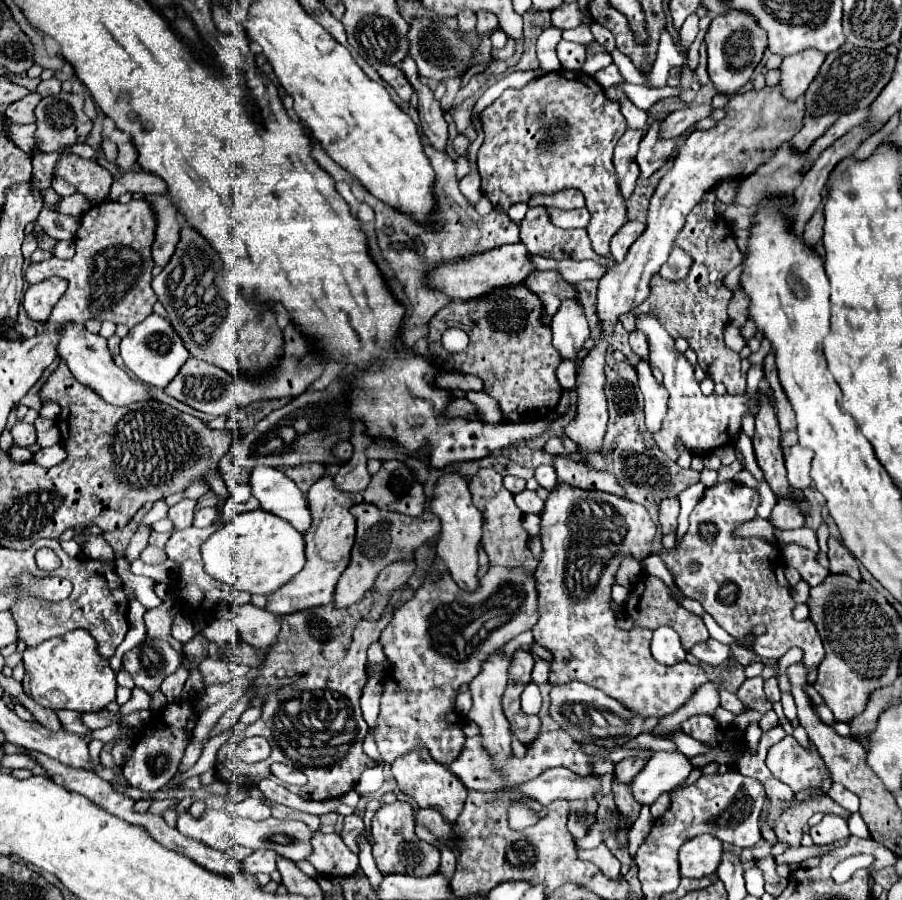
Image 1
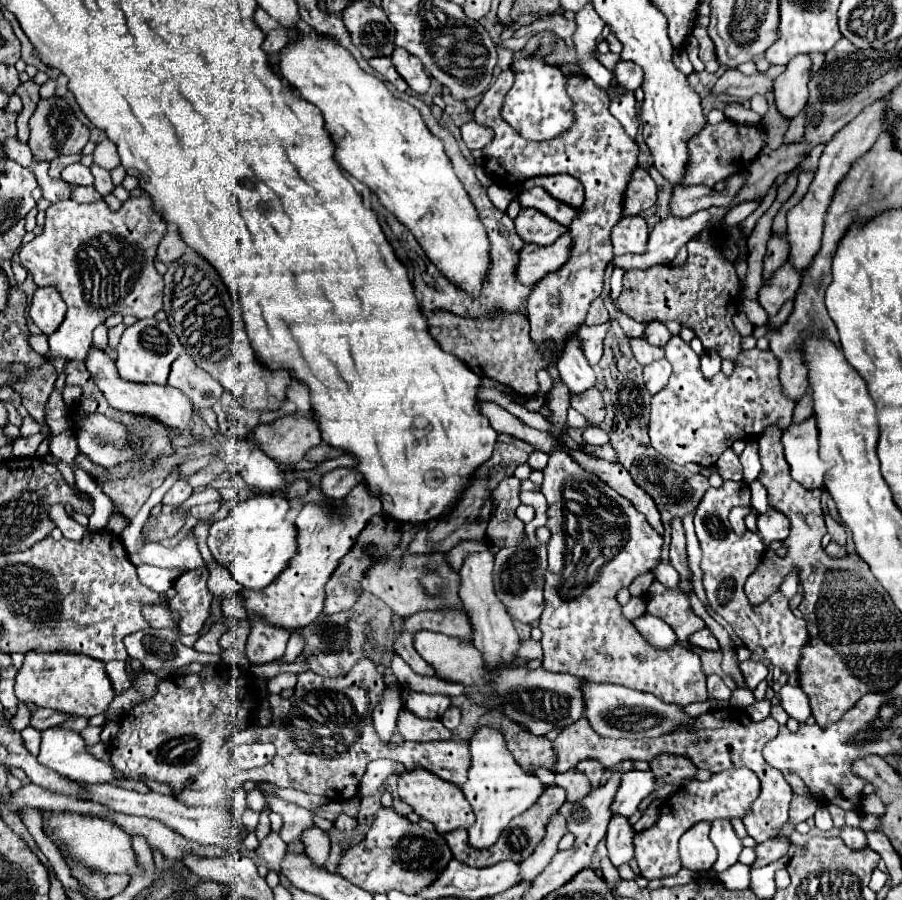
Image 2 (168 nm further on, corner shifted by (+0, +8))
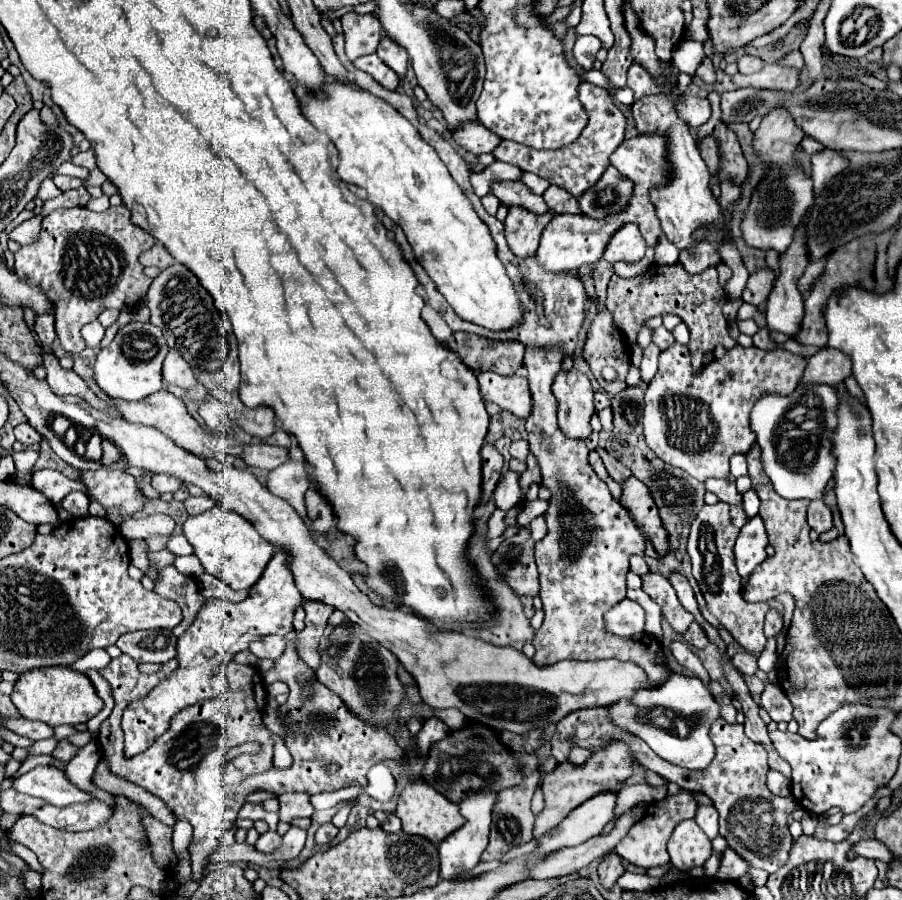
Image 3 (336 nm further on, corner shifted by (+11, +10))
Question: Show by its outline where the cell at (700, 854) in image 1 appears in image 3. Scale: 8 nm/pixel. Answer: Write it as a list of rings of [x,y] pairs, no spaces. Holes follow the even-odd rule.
[[[684,820],[676,826],[668,840],[668,854],[674,868],[688,872],[710,858],[712,844],[694,820]]]

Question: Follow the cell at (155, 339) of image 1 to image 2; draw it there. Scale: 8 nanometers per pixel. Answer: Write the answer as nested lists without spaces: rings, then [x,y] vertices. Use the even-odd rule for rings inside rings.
[[[145,318],[145,320],[137,320],[133,326],[129,326],[123,336],[121,342],[117,346],[117,370],[121,374],[121,378],[131,380],[131,382],[153,382],[153,384],[165,384],[167,376],[169,376],[169,368],[173,364],[173,360],[181,354],[183,346],[177,338],[177,334],[171,330],[171,326],[167,324],[167,320],[159,322],[157,318]]]

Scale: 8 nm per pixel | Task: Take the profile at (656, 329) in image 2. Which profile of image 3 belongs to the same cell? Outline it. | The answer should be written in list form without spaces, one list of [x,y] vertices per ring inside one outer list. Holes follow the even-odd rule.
[[[660,326],[658,330],[654,330],[654,338],[652,338],[652,342],[654,342],[660,350],[666,350],[666,348],[670,348],[676,340],[674,340],[674,336],[672,336],[670,330],[666,330],[664,326]]]

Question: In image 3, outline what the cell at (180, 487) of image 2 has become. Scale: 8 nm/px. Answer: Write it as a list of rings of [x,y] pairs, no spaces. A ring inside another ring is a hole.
[[[154,474],[152,478],[152,486],[162,494],[162,492],[176,492],[182,486],[180,478],[168,476],[168,474]]]

